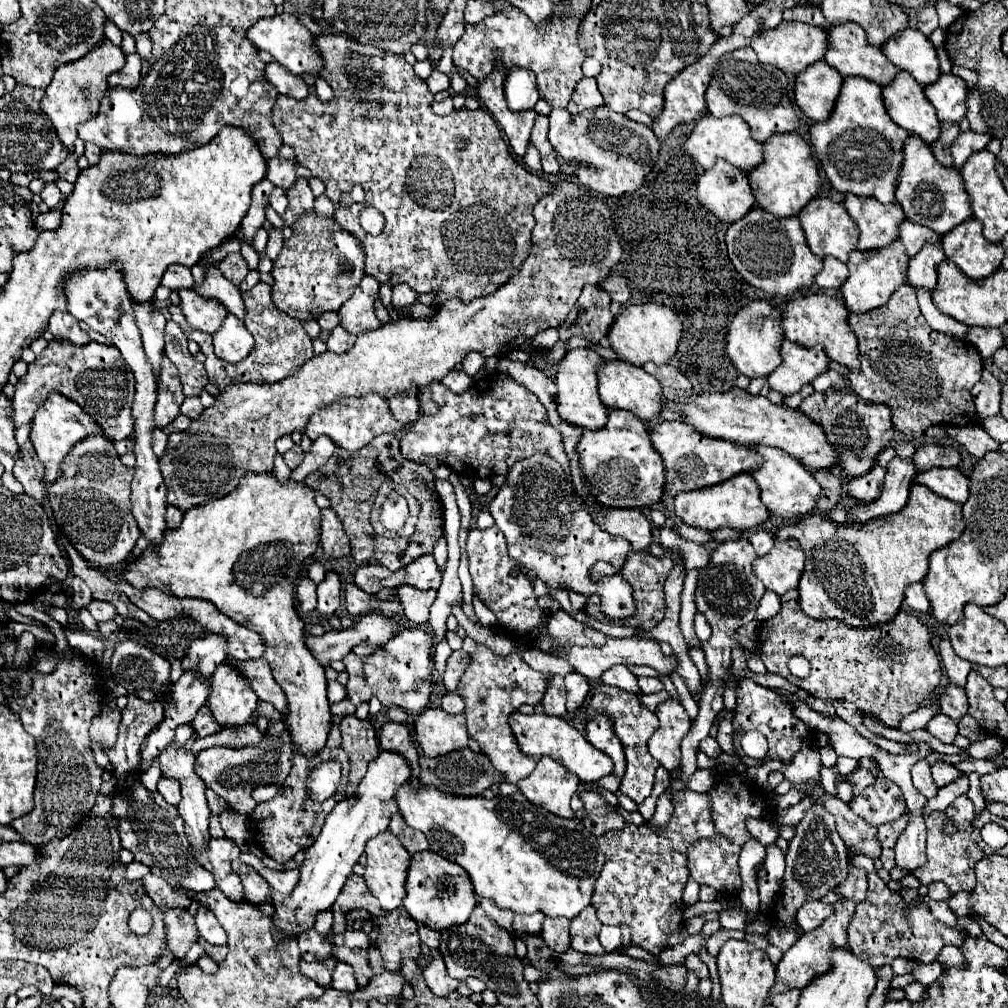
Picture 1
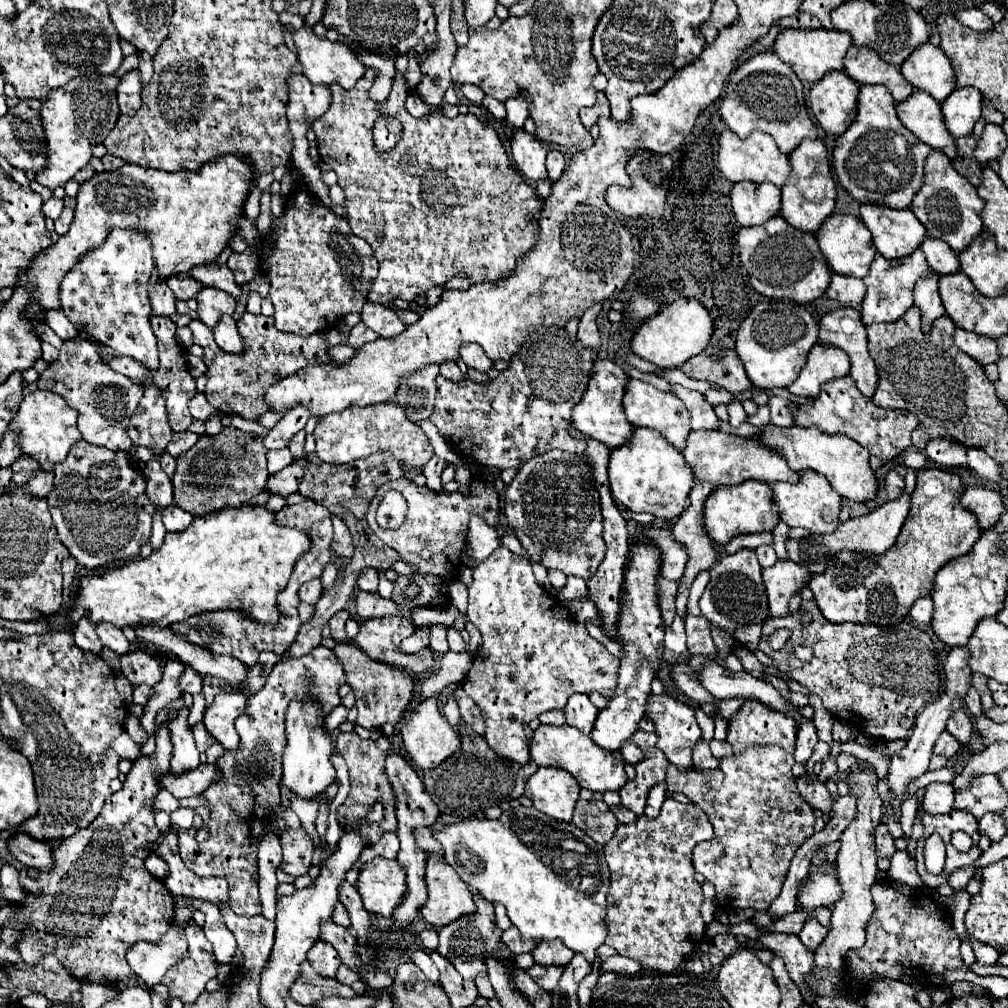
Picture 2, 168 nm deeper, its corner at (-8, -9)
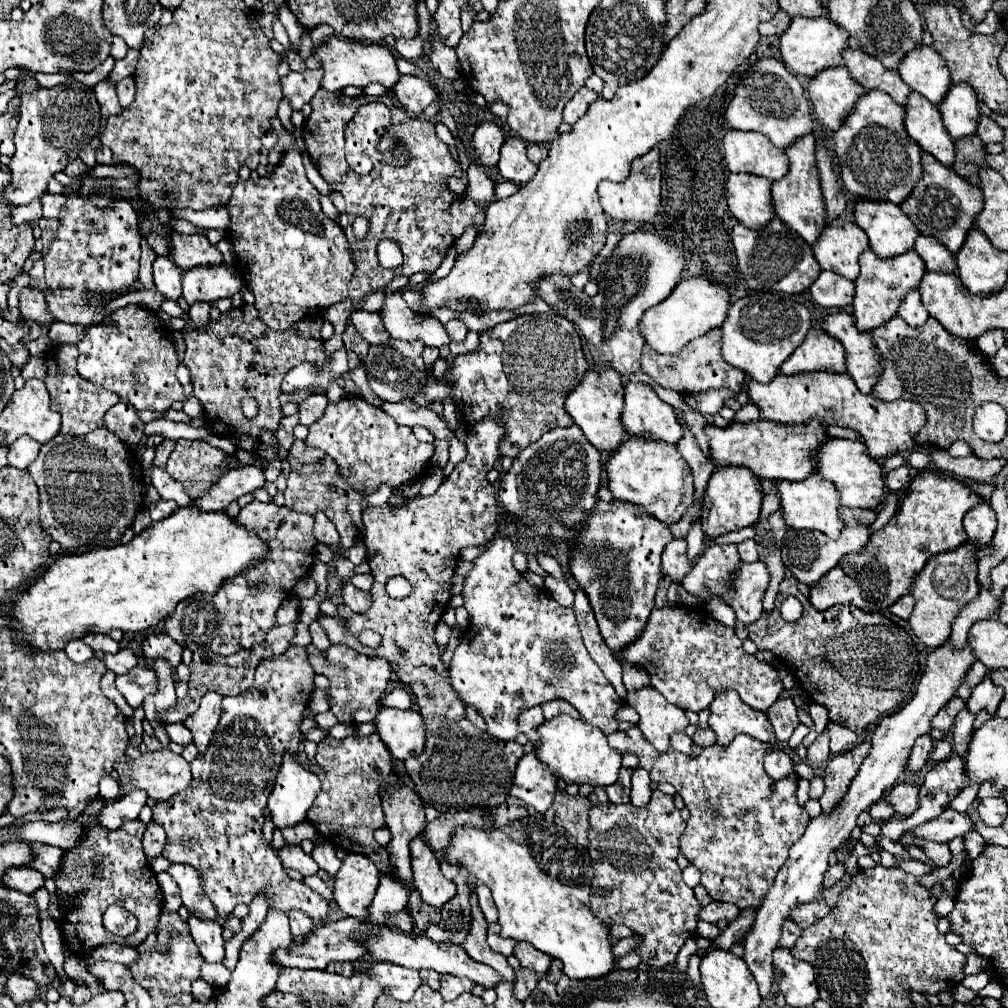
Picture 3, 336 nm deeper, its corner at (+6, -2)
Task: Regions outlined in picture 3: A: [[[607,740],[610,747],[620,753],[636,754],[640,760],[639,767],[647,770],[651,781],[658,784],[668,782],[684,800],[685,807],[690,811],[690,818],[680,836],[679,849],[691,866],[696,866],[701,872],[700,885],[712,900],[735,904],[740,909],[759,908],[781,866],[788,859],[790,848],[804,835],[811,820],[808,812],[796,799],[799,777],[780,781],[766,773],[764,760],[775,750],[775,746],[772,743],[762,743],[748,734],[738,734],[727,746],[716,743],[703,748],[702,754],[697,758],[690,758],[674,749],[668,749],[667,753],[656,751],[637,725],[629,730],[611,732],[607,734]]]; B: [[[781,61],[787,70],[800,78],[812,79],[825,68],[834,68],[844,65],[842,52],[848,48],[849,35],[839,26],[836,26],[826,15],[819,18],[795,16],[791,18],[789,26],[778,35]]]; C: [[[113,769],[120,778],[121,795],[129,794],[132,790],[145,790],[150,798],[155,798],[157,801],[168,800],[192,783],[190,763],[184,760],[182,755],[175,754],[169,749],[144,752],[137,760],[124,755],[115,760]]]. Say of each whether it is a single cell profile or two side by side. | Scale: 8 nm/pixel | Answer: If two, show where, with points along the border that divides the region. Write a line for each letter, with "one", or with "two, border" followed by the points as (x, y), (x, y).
A: one
B: one
C: one

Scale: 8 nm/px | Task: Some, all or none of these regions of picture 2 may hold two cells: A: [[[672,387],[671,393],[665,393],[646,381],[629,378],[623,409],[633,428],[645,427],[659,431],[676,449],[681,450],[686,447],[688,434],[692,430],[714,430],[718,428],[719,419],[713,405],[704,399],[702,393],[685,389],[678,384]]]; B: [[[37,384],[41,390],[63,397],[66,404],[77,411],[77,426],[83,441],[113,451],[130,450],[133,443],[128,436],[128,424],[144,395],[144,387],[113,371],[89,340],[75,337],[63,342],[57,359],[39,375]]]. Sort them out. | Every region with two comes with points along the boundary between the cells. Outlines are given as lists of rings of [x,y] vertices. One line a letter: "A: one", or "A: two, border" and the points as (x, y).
A: two, border (672, 393), (676, 395), (689, 412), (690, 426), (693, 429)
B: one

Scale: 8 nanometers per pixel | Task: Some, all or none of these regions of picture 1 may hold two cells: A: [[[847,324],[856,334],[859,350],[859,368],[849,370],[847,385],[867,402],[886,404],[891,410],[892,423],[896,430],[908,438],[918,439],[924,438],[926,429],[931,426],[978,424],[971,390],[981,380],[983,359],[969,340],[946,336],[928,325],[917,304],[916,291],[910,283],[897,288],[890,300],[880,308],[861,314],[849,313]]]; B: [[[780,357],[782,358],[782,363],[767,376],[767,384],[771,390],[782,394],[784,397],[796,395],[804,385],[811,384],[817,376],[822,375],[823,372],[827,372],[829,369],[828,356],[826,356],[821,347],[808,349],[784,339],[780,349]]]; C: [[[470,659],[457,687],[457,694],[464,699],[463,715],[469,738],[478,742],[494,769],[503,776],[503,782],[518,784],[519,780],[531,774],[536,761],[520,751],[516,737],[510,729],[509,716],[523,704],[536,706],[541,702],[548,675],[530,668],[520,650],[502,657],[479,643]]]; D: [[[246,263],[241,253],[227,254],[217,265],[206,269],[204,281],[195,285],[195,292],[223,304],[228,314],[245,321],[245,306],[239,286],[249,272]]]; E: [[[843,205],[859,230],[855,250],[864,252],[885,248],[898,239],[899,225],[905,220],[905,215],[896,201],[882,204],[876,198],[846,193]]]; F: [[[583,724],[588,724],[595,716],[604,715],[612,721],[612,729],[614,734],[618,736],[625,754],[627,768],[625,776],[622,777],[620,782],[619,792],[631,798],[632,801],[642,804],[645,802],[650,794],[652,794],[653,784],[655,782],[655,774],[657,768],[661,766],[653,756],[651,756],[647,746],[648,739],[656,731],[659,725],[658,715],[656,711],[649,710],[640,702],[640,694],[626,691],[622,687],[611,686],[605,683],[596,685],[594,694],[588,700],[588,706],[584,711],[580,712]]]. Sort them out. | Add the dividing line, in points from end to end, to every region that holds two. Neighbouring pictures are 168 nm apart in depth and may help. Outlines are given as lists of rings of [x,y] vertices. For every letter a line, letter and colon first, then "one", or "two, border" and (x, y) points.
A: one
B: one
C: one
D: two, border (217, 264), (221, 272), (238, 286)
E: one
F: one

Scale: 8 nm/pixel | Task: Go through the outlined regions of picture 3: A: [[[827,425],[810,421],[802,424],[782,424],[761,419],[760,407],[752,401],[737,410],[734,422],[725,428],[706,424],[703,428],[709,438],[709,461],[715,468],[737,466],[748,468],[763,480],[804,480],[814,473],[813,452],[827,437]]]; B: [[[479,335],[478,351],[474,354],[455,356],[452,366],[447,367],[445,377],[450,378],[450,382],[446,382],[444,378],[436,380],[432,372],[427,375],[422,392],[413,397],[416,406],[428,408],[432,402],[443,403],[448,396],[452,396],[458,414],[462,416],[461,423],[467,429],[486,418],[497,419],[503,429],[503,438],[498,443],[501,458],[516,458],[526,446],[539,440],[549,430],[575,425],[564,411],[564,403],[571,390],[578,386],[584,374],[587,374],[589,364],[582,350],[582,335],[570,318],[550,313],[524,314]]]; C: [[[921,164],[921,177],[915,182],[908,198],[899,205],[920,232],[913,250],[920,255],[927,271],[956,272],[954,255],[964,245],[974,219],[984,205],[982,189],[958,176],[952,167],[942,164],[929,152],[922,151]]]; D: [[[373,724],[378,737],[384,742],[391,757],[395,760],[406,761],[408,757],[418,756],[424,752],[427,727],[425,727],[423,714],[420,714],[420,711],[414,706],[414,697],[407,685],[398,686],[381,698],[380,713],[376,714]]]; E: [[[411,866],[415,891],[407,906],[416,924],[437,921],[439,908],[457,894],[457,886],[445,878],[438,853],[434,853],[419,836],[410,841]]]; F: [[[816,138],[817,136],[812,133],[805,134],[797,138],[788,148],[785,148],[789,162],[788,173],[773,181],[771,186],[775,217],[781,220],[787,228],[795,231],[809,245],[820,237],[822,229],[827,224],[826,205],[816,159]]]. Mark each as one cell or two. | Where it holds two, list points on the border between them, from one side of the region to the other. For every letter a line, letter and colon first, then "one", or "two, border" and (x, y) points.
A: two, border (761, 419), (742, 423), (734, 422)
B: one
C: two, border (920, 234), (932, 235), (953, 255)
D: two, border (381, 707), (398, 708), (414, 708)
E: two, border (416, 890), (423, 902), (438, 909)
F: one

